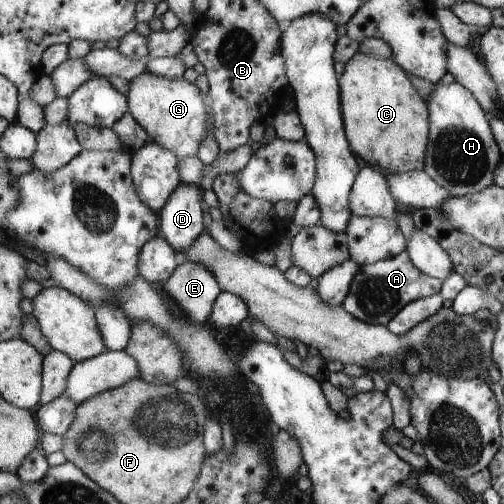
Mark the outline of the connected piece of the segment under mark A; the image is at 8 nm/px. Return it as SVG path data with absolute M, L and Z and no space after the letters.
M406 249L398 256L359 267L360 270L357 276L354 276L353 284L350 284L349 294L341 305L346 312L357 317L358 320L365 321L366 324L388 324L408 303L439 294L441 291L442 281L418 269L410 260Z

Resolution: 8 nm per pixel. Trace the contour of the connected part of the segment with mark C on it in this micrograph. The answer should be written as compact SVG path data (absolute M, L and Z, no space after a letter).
M360 51L356 52L345 66L340 79L341 106L345 132L348 134L352 151L362 163L390 172L422 172L426 168L426 151L429 144L429 109L425 97L410 80L409 73L401 65L396 64L392 56L386 59L374 58Z

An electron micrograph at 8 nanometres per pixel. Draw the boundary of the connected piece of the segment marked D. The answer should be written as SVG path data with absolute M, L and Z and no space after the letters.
M180 182L157 213L161 223L160 234L169 240L178 255L186 252L188 246L204 231L206 207L200 185Z

